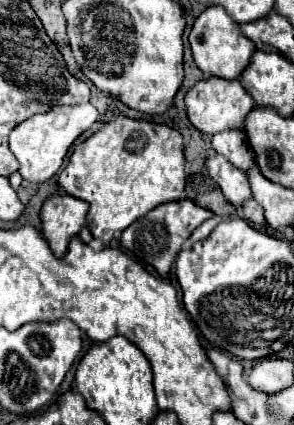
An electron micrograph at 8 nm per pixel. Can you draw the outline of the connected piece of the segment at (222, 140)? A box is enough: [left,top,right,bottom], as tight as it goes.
[212,130,254,170]

